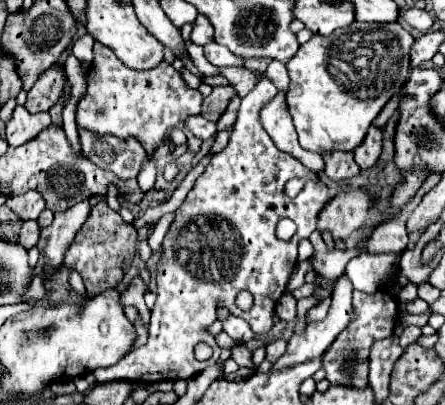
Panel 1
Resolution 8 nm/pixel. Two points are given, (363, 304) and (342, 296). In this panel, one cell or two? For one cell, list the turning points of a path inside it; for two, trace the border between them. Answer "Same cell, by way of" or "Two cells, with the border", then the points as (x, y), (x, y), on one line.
Two cells, with the border (326, 349), (329, 348), (329, 345), (338, 337), (338, 334), (343, 332), (344, 328), (351, 322), (353, 315), (353, 291), (355, 289)

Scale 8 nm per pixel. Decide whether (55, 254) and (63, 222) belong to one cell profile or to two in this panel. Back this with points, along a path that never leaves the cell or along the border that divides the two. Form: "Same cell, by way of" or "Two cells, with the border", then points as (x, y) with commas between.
Same cell, by way of (55, 227)

